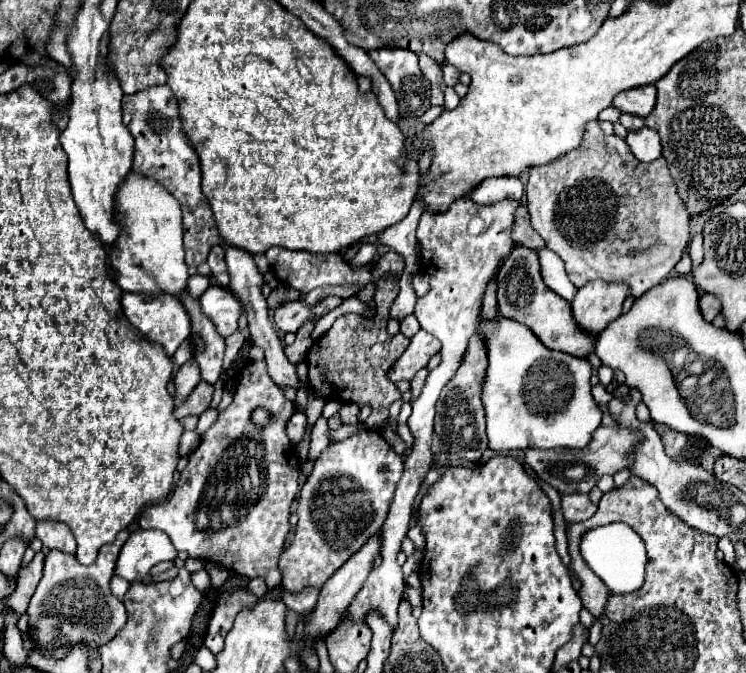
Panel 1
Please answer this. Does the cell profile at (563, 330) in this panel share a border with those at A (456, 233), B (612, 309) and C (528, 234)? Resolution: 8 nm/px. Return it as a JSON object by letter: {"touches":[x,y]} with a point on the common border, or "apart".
{"A":{"touches":[505,257]},"B":{"touches":[578,323]},"C":{"touches":[525,246]}}

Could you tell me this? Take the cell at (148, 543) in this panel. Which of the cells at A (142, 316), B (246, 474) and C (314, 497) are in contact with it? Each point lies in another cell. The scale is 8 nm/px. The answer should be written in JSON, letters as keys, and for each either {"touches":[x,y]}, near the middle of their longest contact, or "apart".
{"A":"apart","B":{"touches":[164,533]},"C":"apart"}

